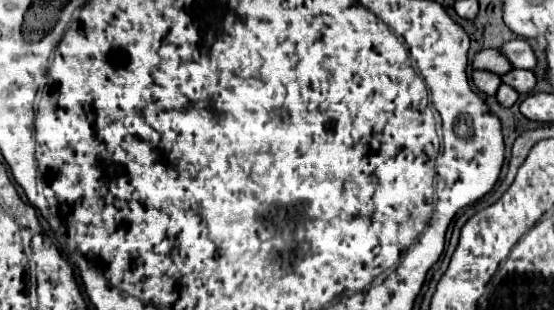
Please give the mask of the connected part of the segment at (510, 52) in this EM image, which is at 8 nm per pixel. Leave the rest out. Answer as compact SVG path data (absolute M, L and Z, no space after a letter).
M516 38L516 40L510 40L506 44L500 46L500 52L502 56L508 58L508 62L514 66L514 68L522 68L522 70L532 70L536 66L536 56L534 52L530 50L528 42L522 40L522 38Z

